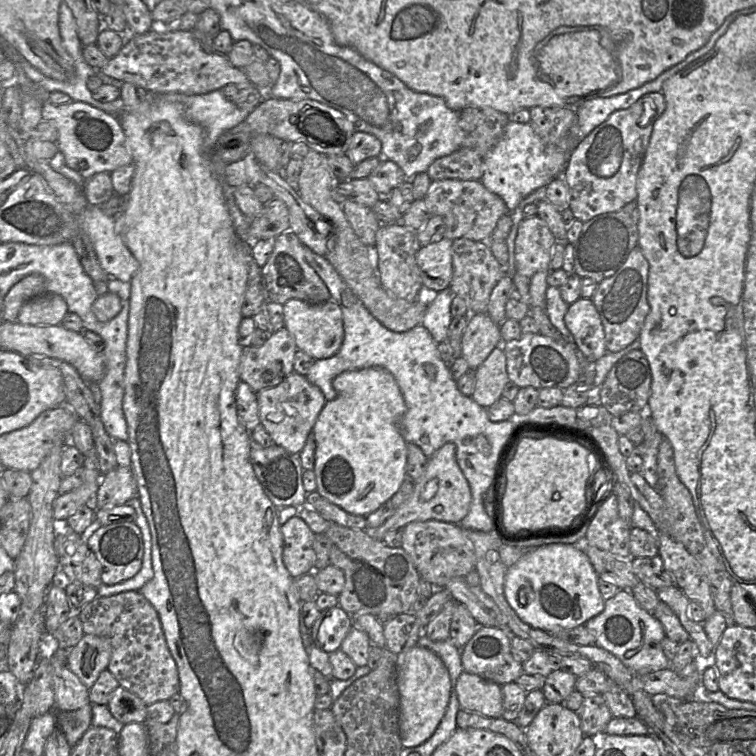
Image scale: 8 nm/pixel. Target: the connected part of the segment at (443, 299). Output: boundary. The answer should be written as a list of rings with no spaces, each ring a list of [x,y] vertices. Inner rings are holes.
[[[446,289],[429,297],[422,325],[437,344],[448,341],[448,329],[452,320],[451,303],[454,294]]]

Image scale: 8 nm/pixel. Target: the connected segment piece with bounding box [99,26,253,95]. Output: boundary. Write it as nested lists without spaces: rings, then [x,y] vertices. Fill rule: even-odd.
[[[176,26],[127,37],[119,53],[99,71],[158,94],[197,95],[221,90],[227,84],[235,84],[239,88],[253,85],[244,70],[234,67],[227,56],[205,52],[193,31],[180,30]]]

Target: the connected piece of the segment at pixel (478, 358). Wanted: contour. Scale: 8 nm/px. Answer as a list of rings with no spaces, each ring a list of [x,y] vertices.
[[[487,313],[471,314],[461,338],[462,357],[476,370],[502,343],[500,325]]]

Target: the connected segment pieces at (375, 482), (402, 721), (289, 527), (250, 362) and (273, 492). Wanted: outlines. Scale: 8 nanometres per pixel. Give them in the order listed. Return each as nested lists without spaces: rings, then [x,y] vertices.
[[[381,367],[344,371],[334,378],[333,387],[336,390],[337,395],[333,400],[327,400],[312,429],[312,434],[316,440],[315,466],[313,469],[316,475],[316,490],[324,498],[341,507],[348,513],[367,516],[387,502],[399,490],[402,482],[406,478],[408,457],[407,442],[399,430],[399,422],[405,414],[407,406],[394,376],[388,370]]]
[[[420,645],[397,654],[396,681],[399,692],[399,727],[404,748],[426,742],[435,732],[447,710],[451,680],[442,659]]]
[[[293,516],[280,525],[283,535],[283,562],[290,575],[297,579],[307,573],[314,573],[316,552],[314,532],[299,516]]]
[[[285,327],[269,334],[261,346],[243,348],[240,379],[255,392],[279,385],[294,371],[297,350],[293,336]]]
[[[252,441],[250,457],[259,482],[278,511],[287,506],[307,505],[299,453],[289,453],[275,443],[263,447]]]

